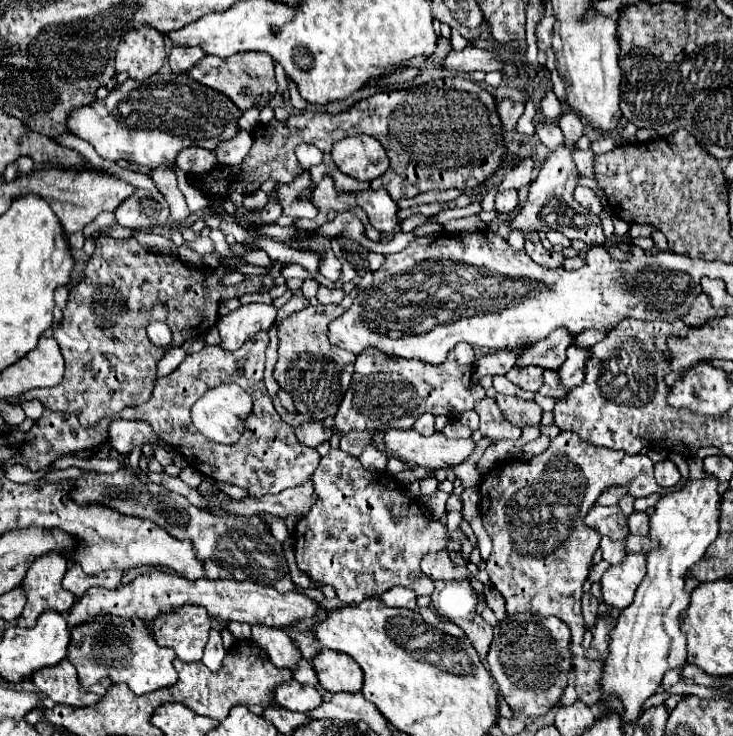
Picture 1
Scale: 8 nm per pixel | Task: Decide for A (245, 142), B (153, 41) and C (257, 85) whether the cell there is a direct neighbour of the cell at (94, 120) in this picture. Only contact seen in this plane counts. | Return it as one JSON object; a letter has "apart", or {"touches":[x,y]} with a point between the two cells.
{"A":{"touches":[227,140]},"B":{"touches":[148,77]},"C":{"touches":[215,89]}}

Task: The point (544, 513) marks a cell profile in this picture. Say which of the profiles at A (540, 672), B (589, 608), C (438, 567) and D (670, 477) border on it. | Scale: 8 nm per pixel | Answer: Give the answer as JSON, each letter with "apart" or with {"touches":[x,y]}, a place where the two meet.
{"A":{"touches":[546,617]},"B":{"touches":[581,611]},"C":{"touches":[488,575]},"D":{"touches":[655,479]}}

